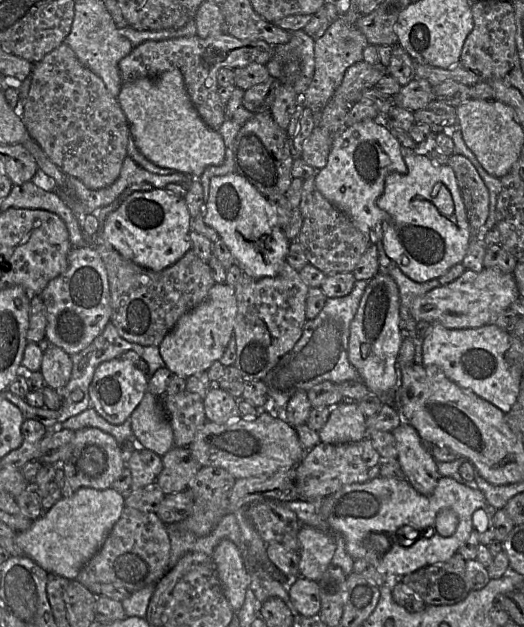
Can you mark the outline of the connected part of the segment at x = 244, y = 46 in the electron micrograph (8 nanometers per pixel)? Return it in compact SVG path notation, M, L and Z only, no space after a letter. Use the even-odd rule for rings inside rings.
M228 34L207 38L197 35L167 40L147 40L119 61L118 68L123 84L140 78L157 77L165 71L181 71L186 91L204 123L219 131L226 113L226 105L218 93L217 74L221 68L236 69L251 63L266 65L274 55L274 47L265 41L241 40Z

